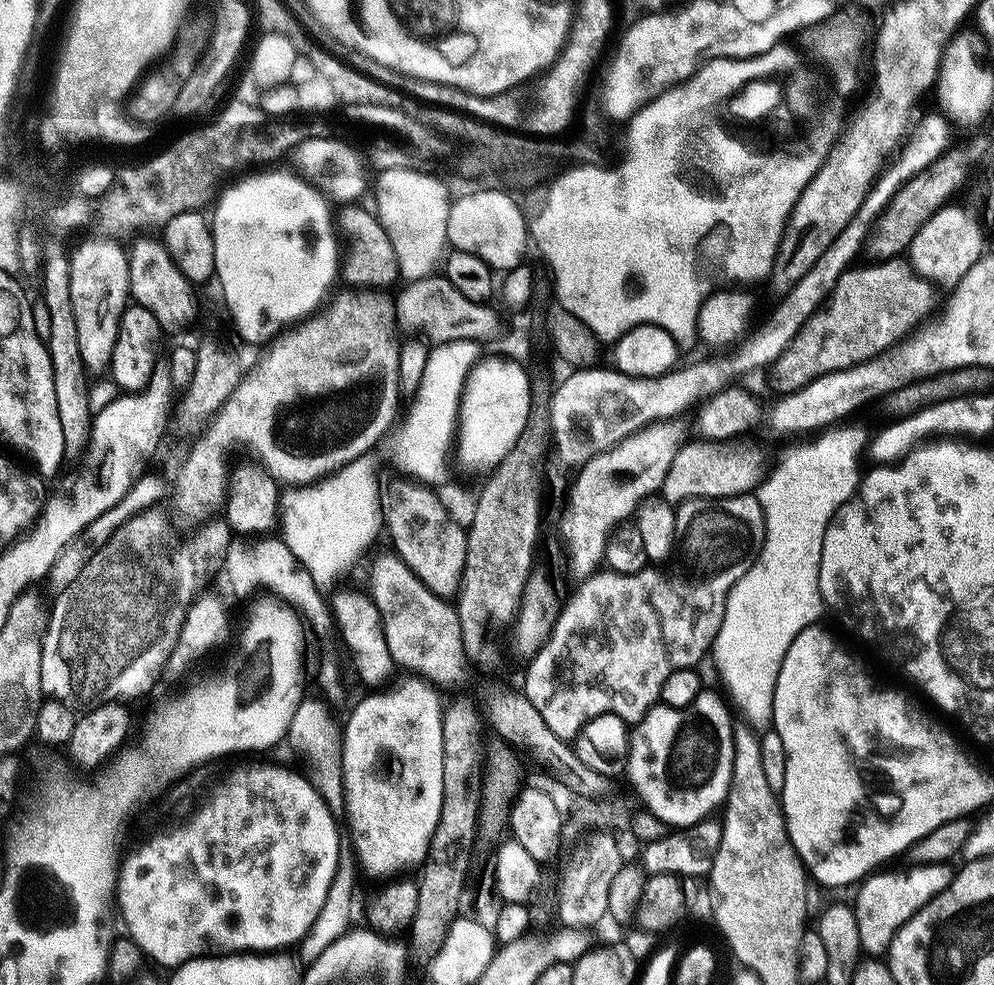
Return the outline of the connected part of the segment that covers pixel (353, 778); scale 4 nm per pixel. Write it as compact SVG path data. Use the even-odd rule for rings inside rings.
M417 674L405 676L408 676L405 680L397 679L391 686L373 691L376 692L373 696L364 696L356 705L352 704L352 713L342 724L341 770L346 821L352 827L352 840L361 862L370 871L389 876L402 868L424 864L443 804L443 716L446 704L444 700L440 701L433 681Z

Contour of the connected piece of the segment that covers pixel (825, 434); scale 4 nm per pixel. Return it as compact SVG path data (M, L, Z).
M852 423L829 427L805 439L808 441L790 449L777 462L776 469L768 477L765 475L759 485L758 499L764 511L764 545L750 570L746 570L746 574L742 574L742 578L738 578L736 585L728 592L720 632L715 635L714 643L716 664L749 725L767 725L771 721L774 686L778 682L778 670L782 670L782 658L786 658L790 642L794 642L802 630L817 623L821 619L820 612L825 611L824 600L820 596L820 559L824 535L836 513L860 485L862 467L856 459L863 452L865 455L870 444L870 432Z

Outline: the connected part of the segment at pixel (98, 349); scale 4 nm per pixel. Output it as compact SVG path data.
M104 234L97 235L90 237L89 240L82 241L76 249L73 247L68 258L70 262L70 306L74 306L74 322L78 326L78 350L82 354L82 362L89 373L100 372L103 368L105 371L111 365L112 355L114 354L114 342L118 338L120 316L130 303L130 293L128 290L128 254L125 245L119 239L109 238Z

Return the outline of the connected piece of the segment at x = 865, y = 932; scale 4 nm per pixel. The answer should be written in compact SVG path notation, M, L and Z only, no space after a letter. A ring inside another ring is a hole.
M916 862L911 866L913 868L889 867L887 870L877 871L855 889L857 892L854 907L858 918L858 938L861 949L869 957L883 957L900 927L910 918L914 918L914 914L918 914L918 910L922 910L926 902L930 902L939 892L946 890L954 875L953 865L948 862L941 864Z

